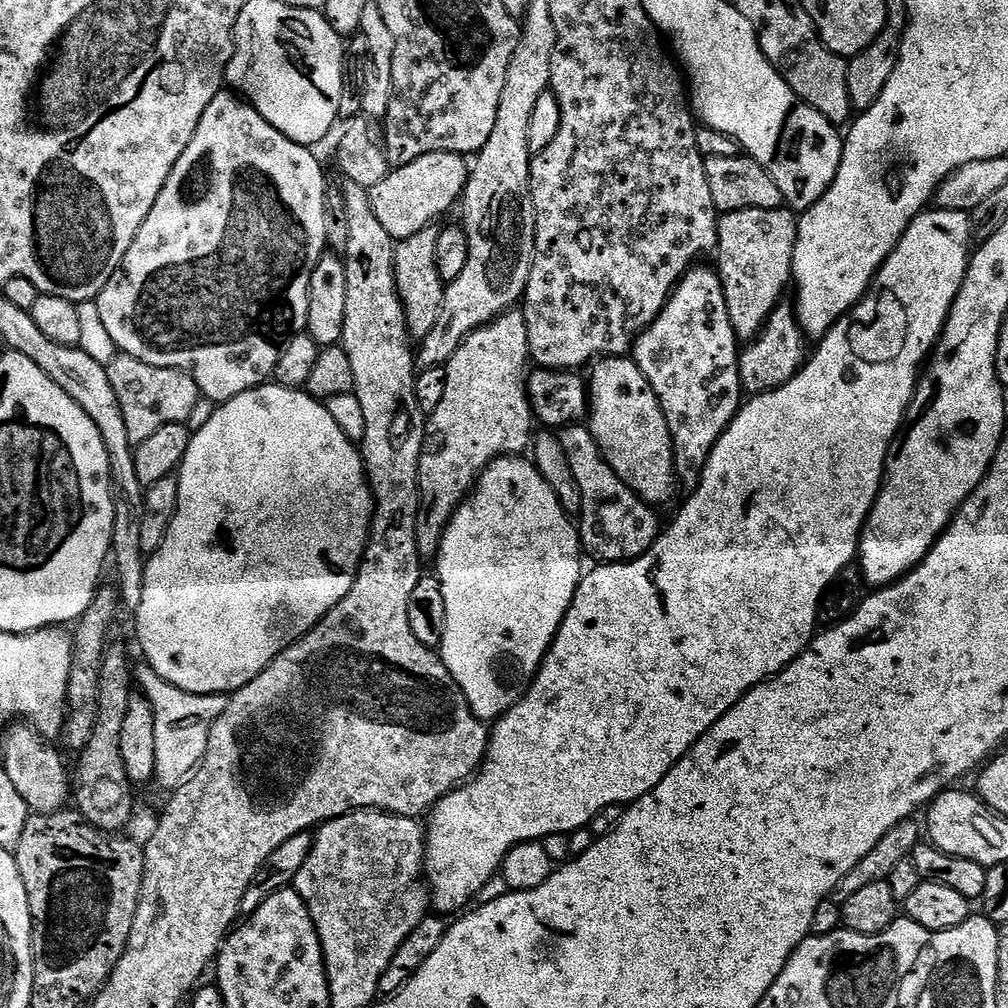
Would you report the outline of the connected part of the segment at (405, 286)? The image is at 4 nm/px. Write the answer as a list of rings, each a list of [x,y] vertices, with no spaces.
[[[429,226],[418,230],[418,234],[410,234],[410,238],[395,241],[394,244],[394,278],[400,302],[404,307],[404,317],[408,320],[408,331],[413,341],[419,342],[434,330],[434,322],[438,322],[438,314],[442,310],[444,289],[442,277],[438,274],[438,262],[434,262],[434,254],[438,251],[438,234],[440,228]]]

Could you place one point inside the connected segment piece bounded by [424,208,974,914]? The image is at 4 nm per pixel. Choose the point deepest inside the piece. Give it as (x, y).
(651, 652)

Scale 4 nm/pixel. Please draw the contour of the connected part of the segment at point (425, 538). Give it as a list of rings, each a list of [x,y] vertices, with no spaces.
[[[520,310],[504,312],[497,320],[492,320],[482,325],[476,332],[471,332],[448,359],[446,394],[438,410],[434,410],[427,417],[424,425],[425,452],[420,455],[418,466],[420,505],[416,533],[421,557],[432,558],[439,553],[446,526],[451,522],[452,515],[475,489],[476,481],[485,468],[492,461],[499,460],[501,456],[523,453],[531,445],[534,439],[534,431],[532,432],[534,417],[526,387],[526,369],[529,364],[526,322],[524,313]]]

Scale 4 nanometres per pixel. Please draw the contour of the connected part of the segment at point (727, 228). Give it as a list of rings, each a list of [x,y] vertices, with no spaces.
[[[785,206],[774,210],[738,210],[726,212],[719,217],[716,229],[716,251],[714,253],[715,271],[720,274],[722,294],[725,295],[726,314],[730,316],[730,326],[734,326],[737,341],[751,342],[759,336],[764,323],[770,314],[785,299],[784,291],[789,291],[793,283],[792,263],[794,262],[794,246],[798,227],[797,213]]]

